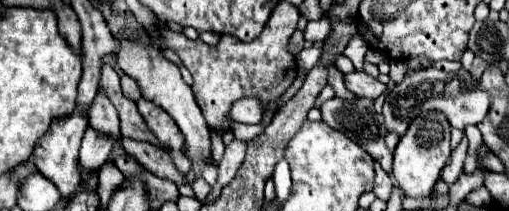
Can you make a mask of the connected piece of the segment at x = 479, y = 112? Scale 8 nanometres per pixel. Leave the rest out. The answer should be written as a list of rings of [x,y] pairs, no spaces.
[[[422,69],[422,71],[408,71],[406,77],[386,95],[382,115],[384,125],[388,133],[398,133],[400,137],[406,133],[410,123],[420,113],[444,113],[448,123],[452,127],[464,129],[466,125],[476,125],[484,119],[486,107],[490,107],[490,101],[486,99],[486,93],[480,87],[474,87],[470,81],[470,73],[466,69],[460,69],[460,73],[446,73],[440,69]]]

